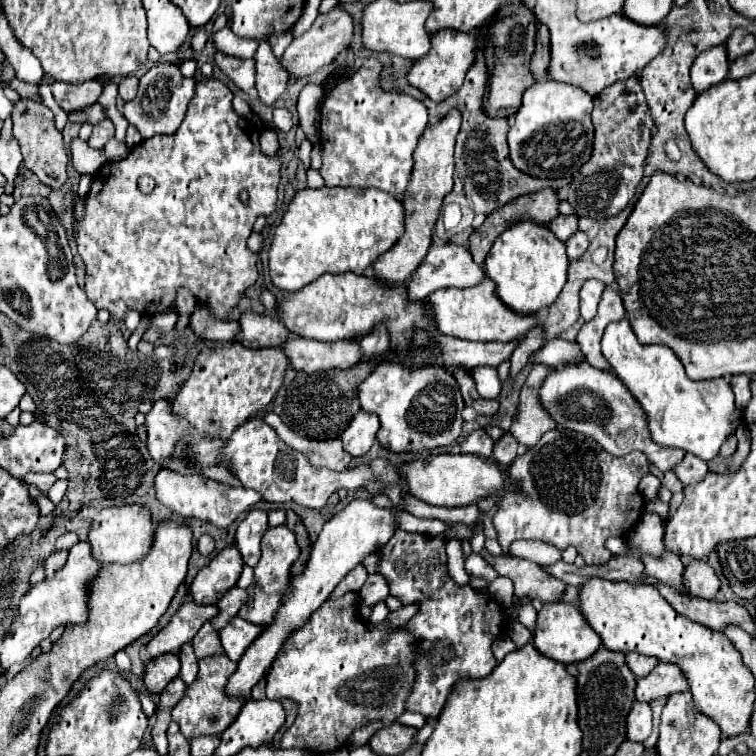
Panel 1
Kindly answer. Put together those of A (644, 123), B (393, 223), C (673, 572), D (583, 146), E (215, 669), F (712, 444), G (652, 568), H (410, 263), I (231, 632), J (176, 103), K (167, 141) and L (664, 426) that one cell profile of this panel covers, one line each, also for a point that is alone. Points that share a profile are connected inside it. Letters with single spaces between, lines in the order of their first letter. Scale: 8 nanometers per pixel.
A
B
C G
D
E
F L
H
I
J
K

